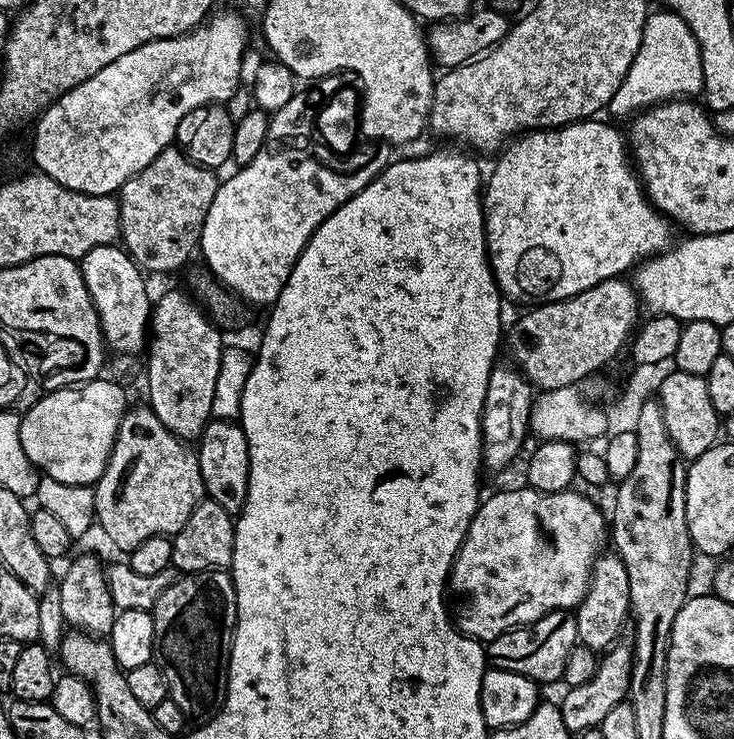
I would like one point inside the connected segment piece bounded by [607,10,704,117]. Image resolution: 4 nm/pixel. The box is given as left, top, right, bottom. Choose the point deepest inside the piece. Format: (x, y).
(668, 65)

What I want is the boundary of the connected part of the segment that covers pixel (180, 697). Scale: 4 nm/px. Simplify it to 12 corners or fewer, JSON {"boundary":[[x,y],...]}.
{"boundary":[[181,575],[150,611],[154,660],[189,721],[226,702],[236,591]]}

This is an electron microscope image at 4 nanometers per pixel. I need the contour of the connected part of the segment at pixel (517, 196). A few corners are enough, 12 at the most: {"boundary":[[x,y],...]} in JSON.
{"boundary":[[623,131],[509,139],[488,261],[524,306],[667,249]]}

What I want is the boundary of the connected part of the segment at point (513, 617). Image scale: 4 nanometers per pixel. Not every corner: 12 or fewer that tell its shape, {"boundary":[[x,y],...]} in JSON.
{"boundary":[[577,490],[481,499],[452,563],[490,642],[575,610],[606,544]]}

